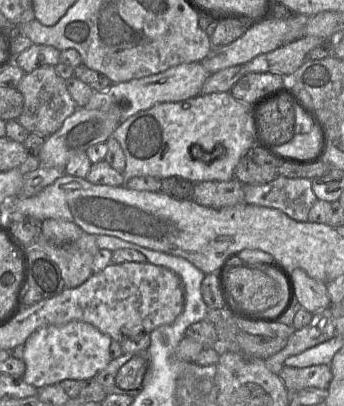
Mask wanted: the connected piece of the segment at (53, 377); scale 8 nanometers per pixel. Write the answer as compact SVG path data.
M82 321L42 327L23 344L22 360L26 368L22 379L36 388L54 386L64 380L92 379L112 360L109 354L111 341L110 336Z

